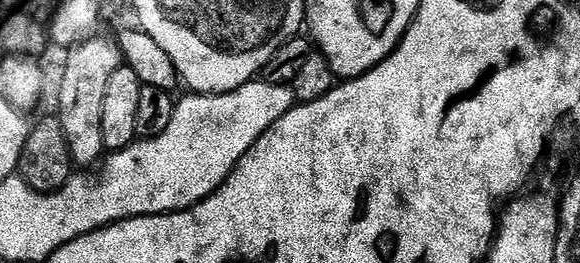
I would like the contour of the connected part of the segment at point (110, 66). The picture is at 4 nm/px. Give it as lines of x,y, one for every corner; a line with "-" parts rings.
93,38
74,51
75,57
67,64
63,89
59,92
57,119
65,130
72,161
83,168
89,167
90,164
98,165
104,159
101,114
105,111
105,96
107,87
113,82
113,74
117,74
119,68
125,64
123,53
114,39
99,39

